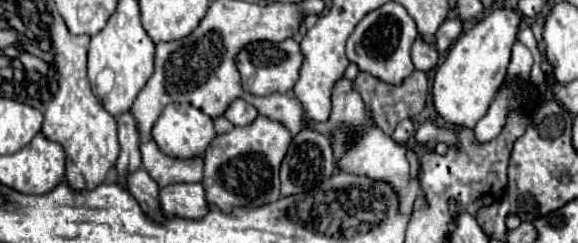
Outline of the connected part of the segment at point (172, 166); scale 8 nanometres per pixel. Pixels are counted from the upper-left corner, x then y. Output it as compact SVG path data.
M153 140L141 142L143 168L159 186L169 186L177 182L201 182L203 178L203 158L177 160L163 154Z

